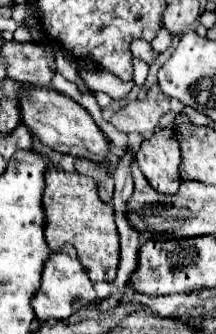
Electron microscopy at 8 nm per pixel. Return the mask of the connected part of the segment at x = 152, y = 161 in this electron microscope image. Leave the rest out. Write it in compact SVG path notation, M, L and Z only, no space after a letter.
M169 128L145 138L141 148L135 156L143 176L159 194L173 194L177 192L181 178L179 178L179 164L181 152L179 144Z

